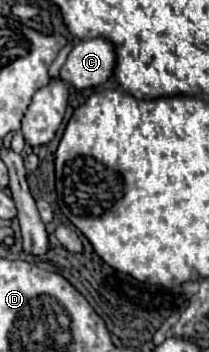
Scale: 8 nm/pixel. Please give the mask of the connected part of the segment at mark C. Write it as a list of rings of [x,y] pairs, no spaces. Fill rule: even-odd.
[[[104,39],[78,41],[60,69],[60,79],[76,89],[102,85],[112,77],[116,55]]]

